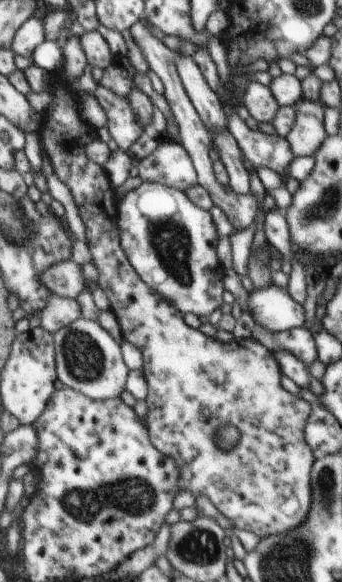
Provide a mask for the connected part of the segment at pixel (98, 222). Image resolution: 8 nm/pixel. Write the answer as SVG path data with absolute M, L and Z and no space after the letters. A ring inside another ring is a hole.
M71 35L65 46L62 48L64 65L55 80L53 77L50 79L50 89L48 92L51 93L51 101L49 106L44 112L44 121L40 128L40 145L43 147L43 151L49 157L52 167L54 168L55 174L59 177L60 181L63 181L64 185L68 186L68 189L73 195L75 204L77 205L80 217L85 225L85 232L87 235L87 246L89 247L90 253L92 254L91 261L97 267L99 273L99 284L100 287L106 292L108 296L111 310L115 313L118 323L121 327L122 335L127 342L135 345L143 355L143 374L147 381L147 398L146 403L148 406L148 413L146 415L146 426L149 431L150 441L158 451L161 451L166 457L176 460L177 466L180 470L179 480L177 483L177 491L181 489L190 490L196 497L199 493L206 494L215 505L216 509L223 513L234 523L234 528L238 530L246 530L253 534L259 535L260 537L266 537L272 534L281 534L287 531L296 529L300 524L305 522L308 512L311 508L312 503L312 488L311 488L311 469L313 463L316 461L316 457L313 454L313 449L307 444L305 440L305 423L307 422L308 416L310 415L310 404L302 398L296 397L291 393L288 393L281 382L281 369L274 353L268 350L264 345L260 344L256 340L250 338L233 339L229 343L221 342L216 338L206 336L200 330L194 329L188 326L184 322L184 314L177 309L173 303L165 300L161 297L157 291L154 291L144 280L136 273L136 270L132 267L132 264L128 261L124 250L120 243L120 233L118 231L118 214L117 214L117 196L116 187L111 184L108 174L104 171L104 168L94 161L90 160L86 156L84 145L97 139L96 130L92 129L91 125L80 115L79 103L77 102L76 95L78 95L78 80L82 77L86 65L88 65L86 56L82 51L79 37ZM222 424L235 425L241 433L239 443L234 451L223 452L216 444L215 433Z

